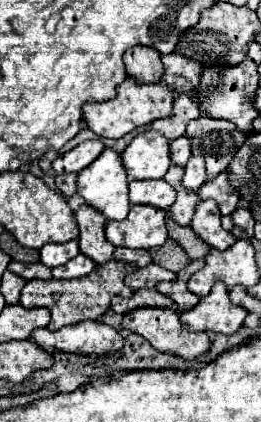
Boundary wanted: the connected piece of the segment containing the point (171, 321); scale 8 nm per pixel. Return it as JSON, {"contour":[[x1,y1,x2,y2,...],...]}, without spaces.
{"contour":[[144,307,140,311,130,311,122,317,122,329,136,333,140,337,144,337,154,349,162,351,162,353,172,353,176,357,182,357,186,361,192,361,204,353,208,353,210,349,210,339,206,333,190,333,186,331,180,321,178,321,178,313,172,309,158,309,158,307]]}

